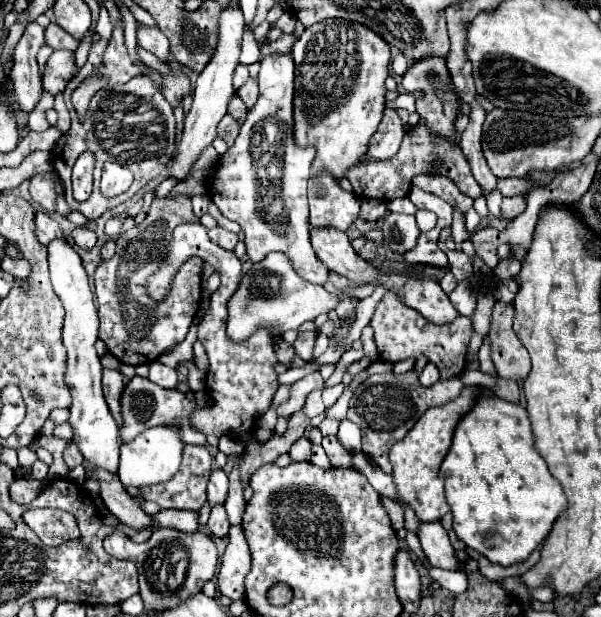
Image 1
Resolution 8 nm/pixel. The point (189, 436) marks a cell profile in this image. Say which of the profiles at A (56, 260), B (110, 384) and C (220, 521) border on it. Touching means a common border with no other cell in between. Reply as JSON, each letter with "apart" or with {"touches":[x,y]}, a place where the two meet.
{"A":{"touches":[119,434]},"B":{"touches":[119,401]},"C":"apart"}

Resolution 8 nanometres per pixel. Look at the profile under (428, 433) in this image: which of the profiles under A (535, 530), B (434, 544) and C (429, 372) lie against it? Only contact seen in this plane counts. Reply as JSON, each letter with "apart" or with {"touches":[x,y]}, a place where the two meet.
{"A":{"touches":[448,451]},"B":{"touches":[429,522]},"C":"apart"}

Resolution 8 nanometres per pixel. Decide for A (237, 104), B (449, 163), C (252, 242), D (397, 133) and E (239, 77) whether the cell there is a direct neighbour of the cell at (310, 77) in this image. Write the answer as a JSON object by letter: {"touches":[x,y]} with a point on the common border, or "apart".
{"A":"apart","B":{"touches":[349,168]},"C":{"touches":[293,118]},"D":{"touches":[372,135]},"E":"apart"}

